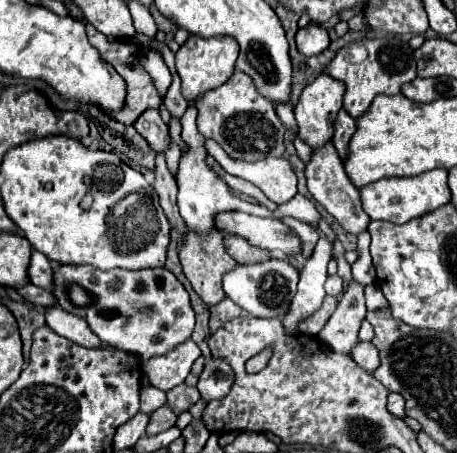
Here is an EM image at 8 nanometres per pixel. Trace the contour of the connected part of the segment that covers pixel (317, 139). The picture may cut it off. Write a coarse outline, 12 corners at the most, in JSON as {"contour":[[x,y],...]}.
{"contour":[[328,74],[294,108],[298,136],[312,148],[334,136],[344,84]]}

